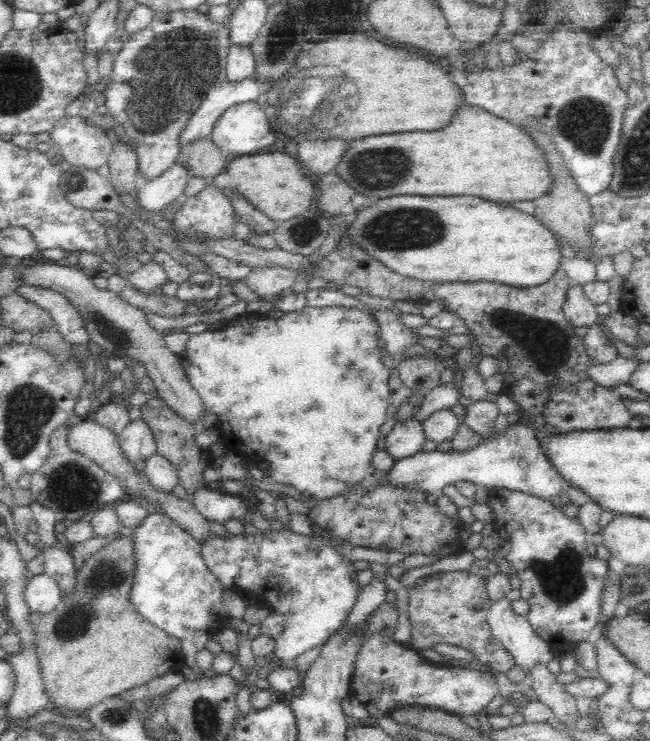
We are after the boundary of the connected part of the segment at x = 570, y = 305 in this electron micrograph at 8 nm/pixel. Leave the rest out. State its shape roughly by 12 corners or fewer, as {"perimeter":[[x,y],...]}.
{"perimeter":[[579,284],[568,290],[563,313],[576,328],[600,319]]}

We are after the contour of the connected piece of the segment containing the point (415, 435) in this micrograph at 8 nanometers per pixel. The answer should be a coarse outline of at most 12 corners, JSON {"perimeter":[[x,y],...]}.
{"perimeter":[[418,417],[397,420],[386,436],[396,460],[422,450],[427,435]]}

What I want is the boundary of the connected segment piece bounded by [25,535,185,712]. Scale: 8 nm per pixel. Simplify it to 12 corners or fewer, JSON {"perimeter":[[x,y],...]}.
{"perimeter":[[134,539],[27,612],[43,683],[78,712],[182,671],[134,606]]}

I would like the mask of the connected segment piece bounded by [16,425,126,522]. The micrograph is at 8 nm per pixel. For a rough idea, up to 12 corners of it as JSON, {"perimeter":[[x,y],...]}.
{"perimeter":[[71,448],[51,453],[16,482],[59,522],[121,502],[122,482]]}

